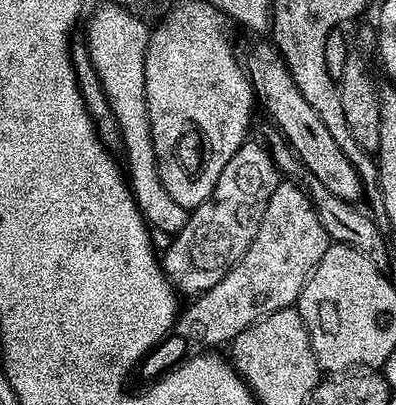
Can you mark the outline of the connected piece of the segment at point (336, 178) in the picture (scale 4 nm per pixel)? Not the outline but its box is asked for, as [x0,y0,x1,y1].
[245,42,361,202]

